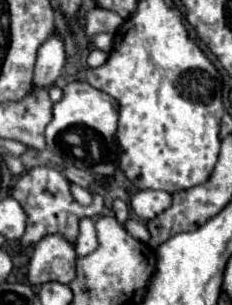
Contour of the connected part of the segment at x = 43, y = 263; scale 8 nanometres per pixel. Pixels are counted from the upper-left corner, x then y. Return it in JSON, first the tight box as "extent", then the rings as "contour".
{"extent":[28,234,76,286],"contour":[[[60,234],[46,236],[34,246],[28,282],[30,286],[40,286],[46,282],[70,284],[76,278],[76,252]]]}

